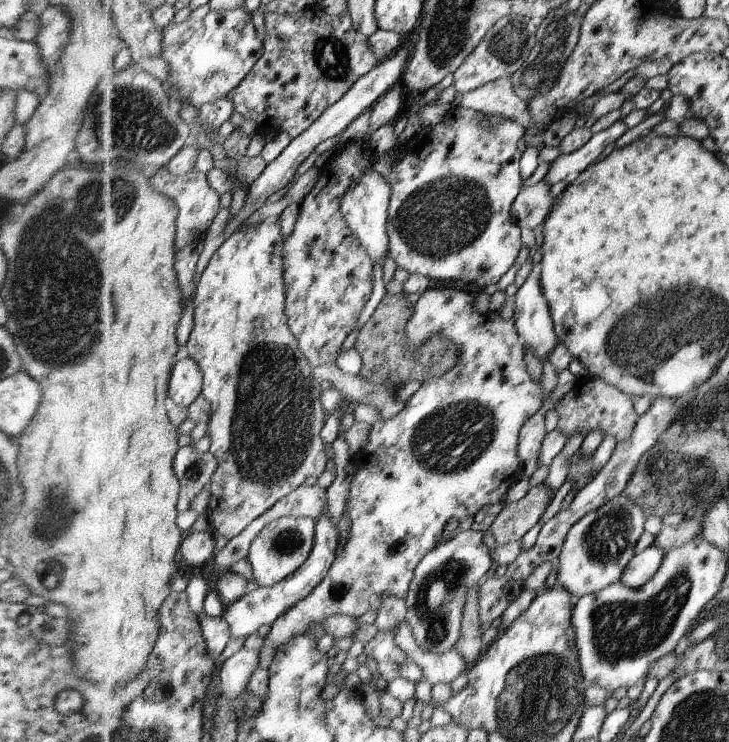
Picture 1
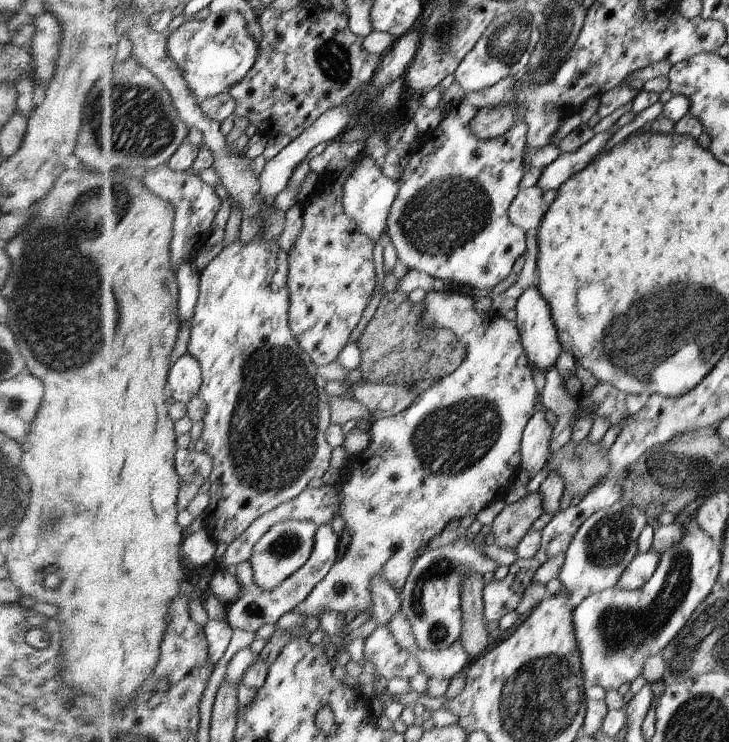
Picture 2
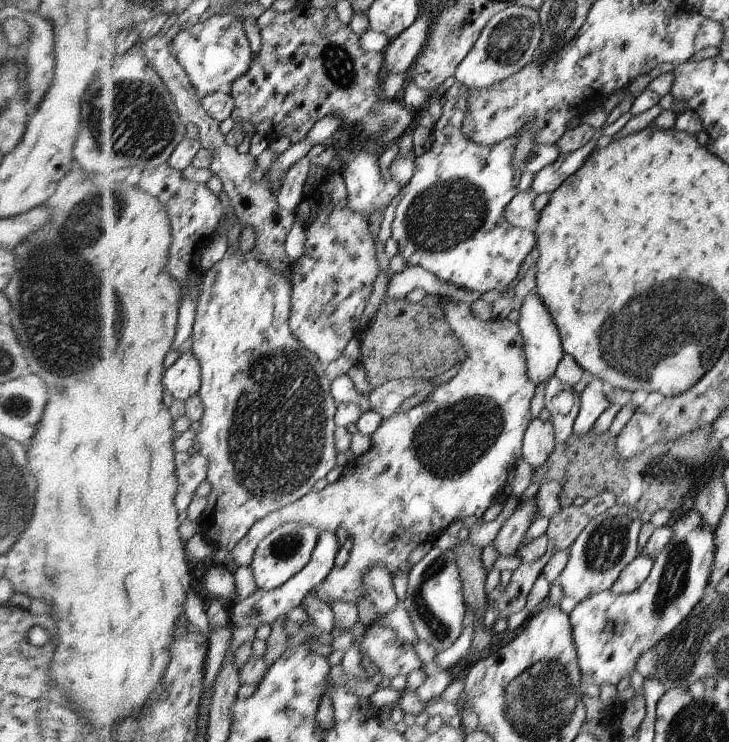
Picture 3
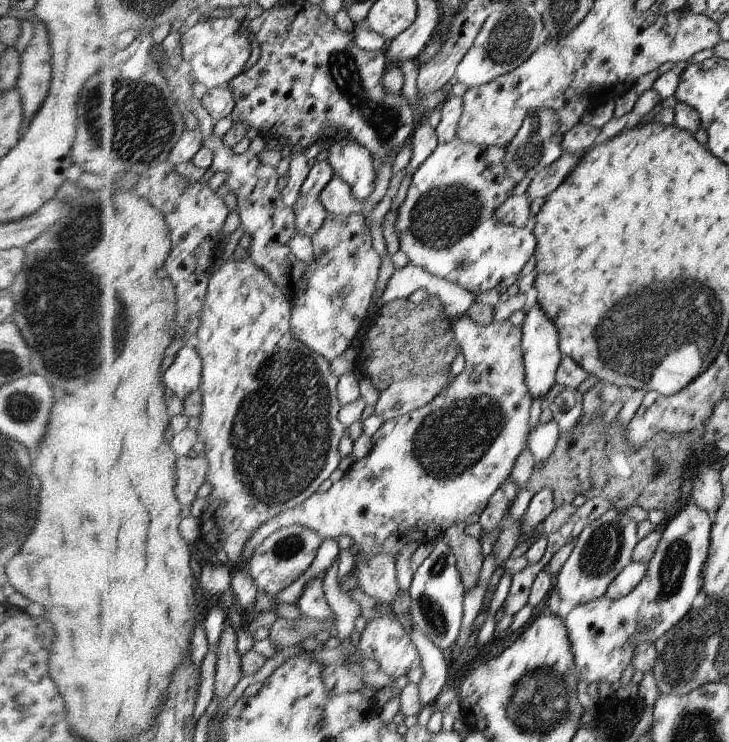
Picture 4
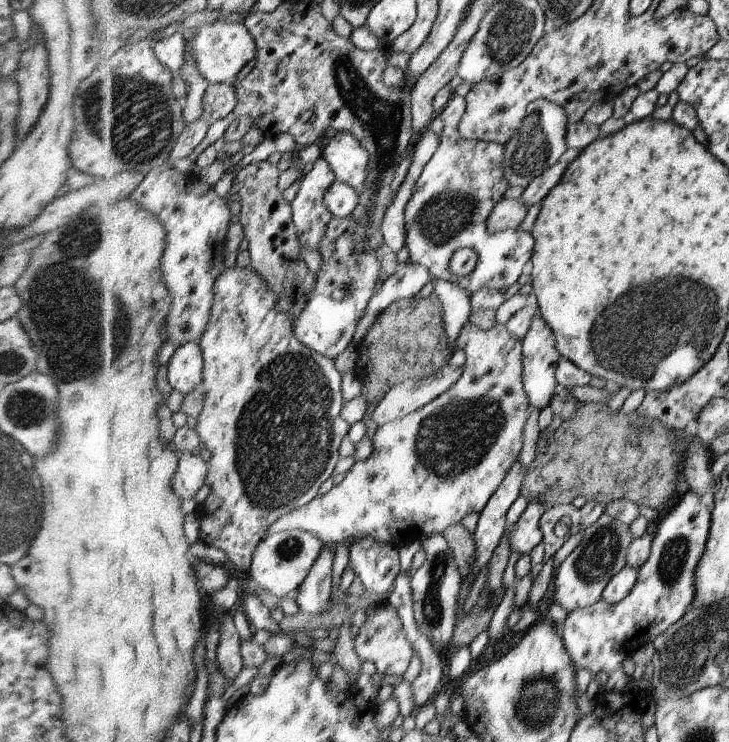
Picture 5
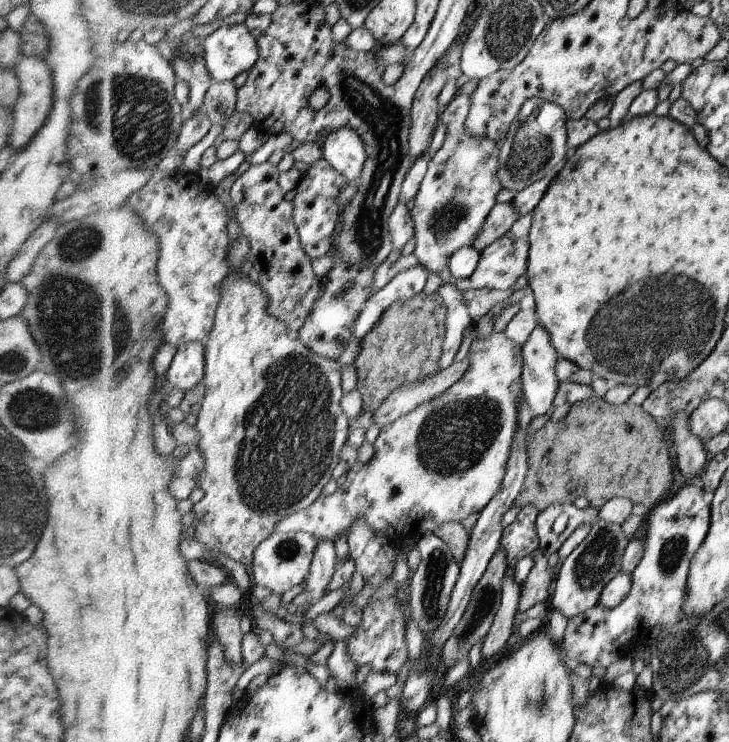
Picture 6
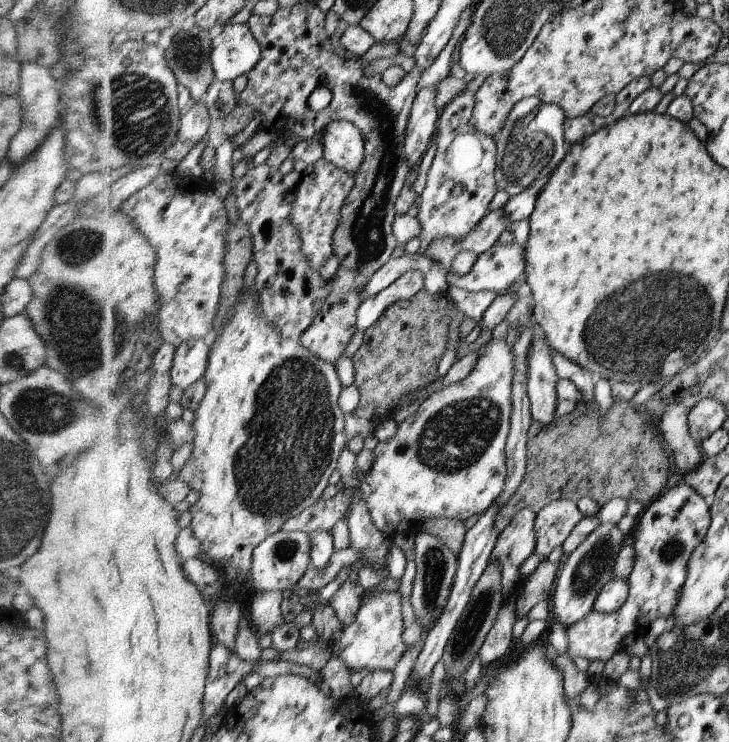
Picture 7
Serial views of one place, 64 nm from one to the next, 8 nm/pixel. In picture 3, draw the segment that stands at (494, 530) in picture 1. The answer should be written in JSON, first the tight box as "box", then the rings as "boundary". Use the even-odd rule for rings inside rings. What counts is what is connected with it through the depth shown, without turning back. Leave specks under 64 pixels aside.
{"box":[491,500,534,557],"boundary":[[[533,500],[518,504],[514,514],[500,528],[497,537],[491,543],[498,551],[499,556],[509,557],[516,554],[534,516]]]}

